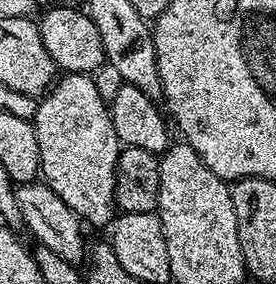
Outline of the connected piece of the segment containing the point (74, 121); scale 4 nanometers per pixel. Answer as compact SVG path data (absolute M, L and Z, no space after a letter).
M64 73L52 88L39 98L34 124L38 135L40 177L44 184L60 196L66 207L75 211L81 222L89 226L107 226L117 212L116 164L122 146L114 131L109 102L104 101L102 95L98 95L98 87L94 87L92 77L86 73Z

